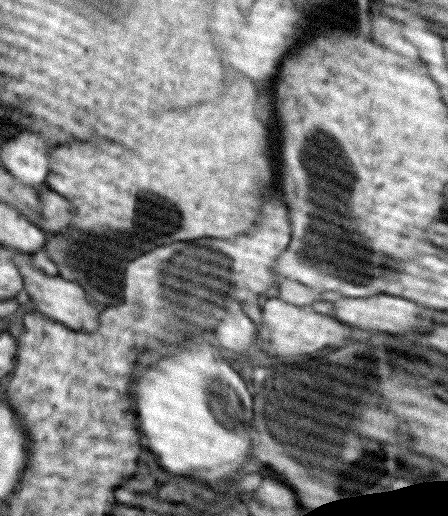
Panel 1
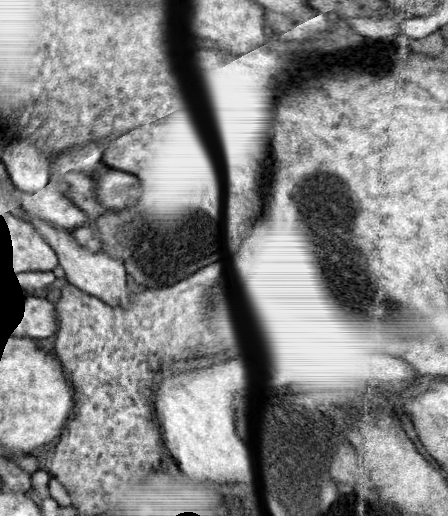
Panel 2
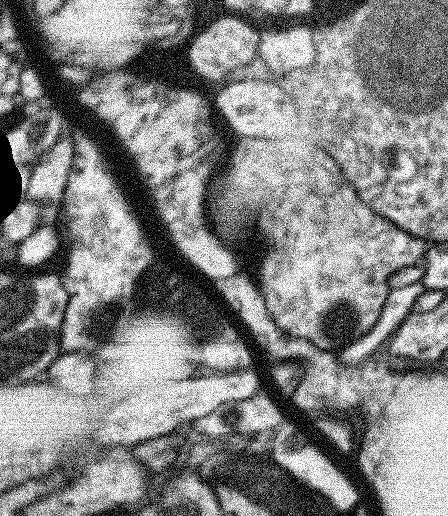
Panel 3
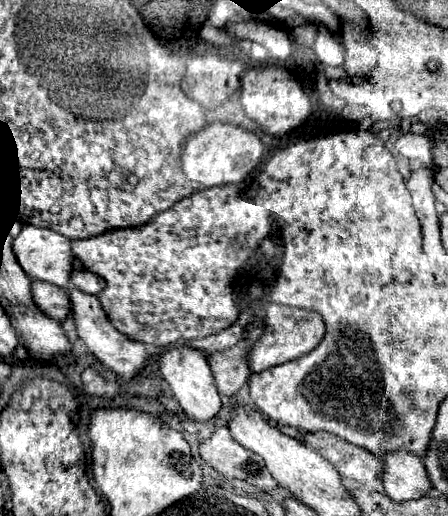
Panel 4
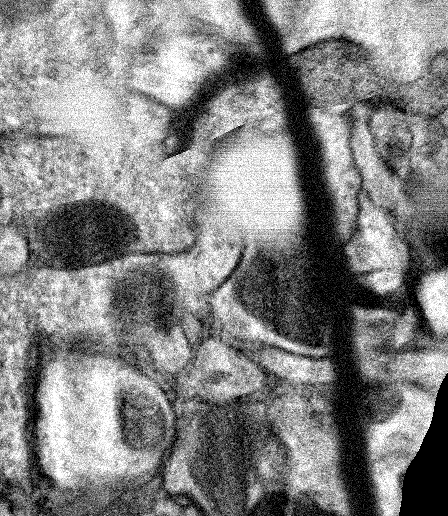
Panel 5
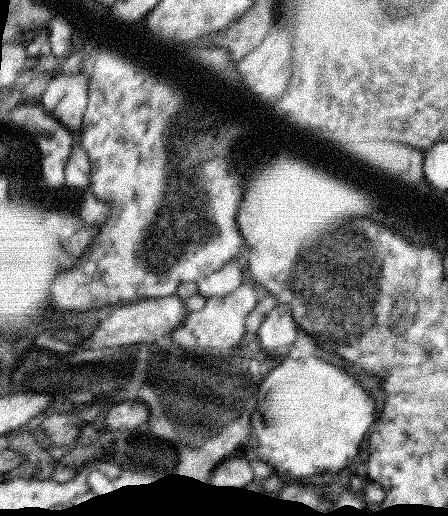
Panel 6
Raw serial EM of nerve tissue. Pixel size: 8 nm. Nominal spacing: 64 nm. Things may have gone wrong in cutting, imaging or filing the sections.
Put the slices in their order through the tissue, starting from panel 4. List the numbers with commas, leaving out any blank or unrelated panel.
4, 3, 5, 2, 1, 6

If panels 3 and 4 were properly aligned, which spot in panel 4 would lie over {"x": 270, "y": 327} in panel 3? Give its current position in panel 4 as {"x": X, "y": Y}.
{"x": 226, "y": 334}

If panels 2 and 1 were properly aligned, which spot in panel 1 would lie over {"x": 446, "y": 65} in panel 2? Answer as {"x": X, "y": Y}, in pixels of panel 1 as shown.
{"x": 406, "y": 14}

